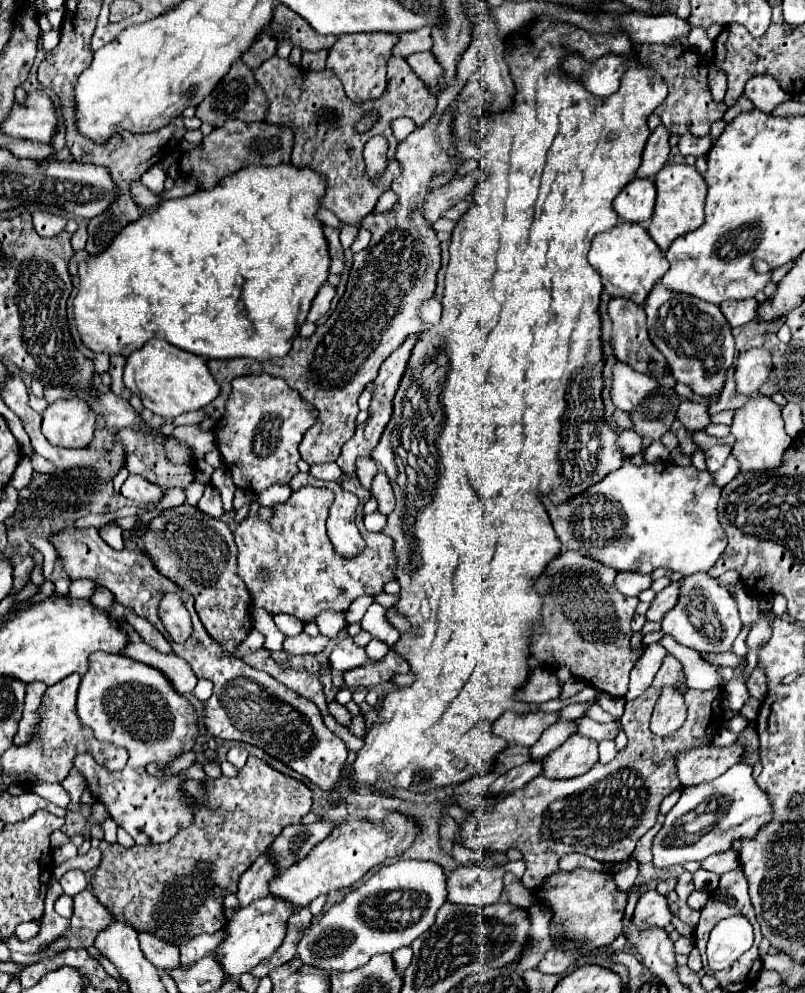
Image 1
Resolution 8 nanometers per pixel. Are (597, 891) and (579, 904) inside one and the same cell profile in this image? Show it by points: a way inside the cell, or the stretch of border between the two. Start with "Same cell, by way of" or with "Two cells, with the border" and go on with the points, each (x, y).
Same cell, by way of (592, 904)

